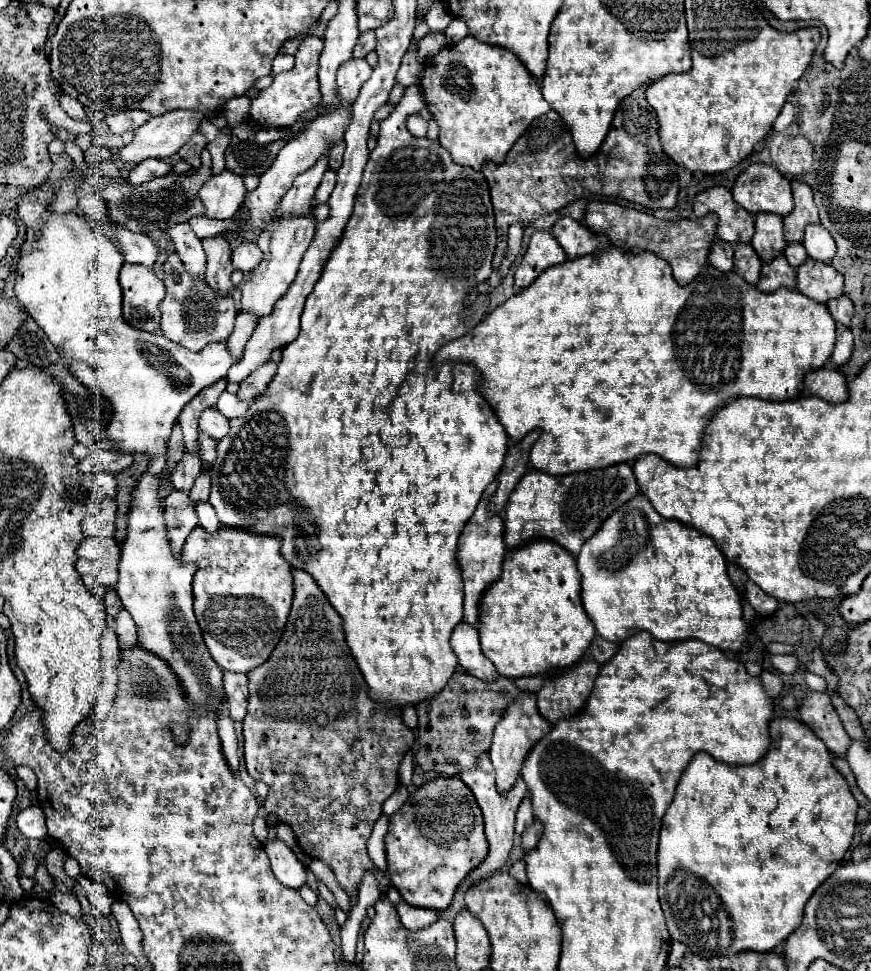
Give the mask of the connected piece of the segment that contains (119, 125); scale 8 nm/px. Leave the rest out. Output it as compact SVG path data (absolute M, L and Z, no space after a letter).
M125 110L121 114L107 116L107 126L113 134L123 134L127 130L135 130L135 128L143 126L149 118L151 118L151 114L145 114L141 110Z

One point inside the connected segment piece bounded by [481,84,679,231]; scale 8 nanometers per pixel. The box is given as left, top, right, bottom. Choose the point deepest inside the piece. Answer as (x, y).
(542, 172)

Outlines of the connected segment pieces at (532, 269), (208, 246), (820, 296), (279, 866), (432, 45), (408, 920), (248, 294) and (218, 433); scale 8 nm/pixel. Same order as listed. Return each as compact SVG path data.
M535 232L531 236L529 248L515 270L515 286L525 288L529 286L543 270L563 264L567 260L565 250L561 250L559 242L553 238L551 232Z
M221 236L205 238L203 248L207 254L207 278L205 280L207 280L209 288L221 298L233 296L235 286L231 284L233 266L231 266L229 242Z
M809 258L797 268L797 290L819 304L827 304L843 296L843 278L831 264Z
M267 840L265 852L271 860L275 878L293 890L299 890L307 884L307 868L295 858L295 854L281 840Z
M435 32L435 34L427 34L423 40L421 40L421 46L419 46L419 52L417 52L417 60L423 64L427 62L433 54L437 54L437 50L445 48L447 46L447 40L441 32Z
M403 900L397 904L397 912L401 912L401 924L407 930L421 930L421 928L427 928L429 924L433 924L437 920L437 912L435 910L415 908L415 906L409 906Z
M311 212L305 218L289 218L289 222L281 222L281 226L269 226L269 230L263 230L259 234L257 246L263 252L263 262L249 274L249 280L243 284L243 290L241 290L243 310L249 310L259 318L271 314L273 304L285 294L289 284L295 280L301 258L309 248L313 234L315 234L315 220Z
M209 408L201 414L201 420L199 420L199 430L213 438L213 440L221 440L227 432L229 432L229 420L225 416L217 416L217 408Z

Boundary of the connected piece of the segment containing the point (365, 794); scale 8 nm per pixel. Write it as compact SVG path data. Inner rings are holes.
M293 570L293 582L295 598L281 642L265 664L247 674L249 712L243 720L247 772L253 780L269 786L263 802L267 814L277 814L283 824L291 826L299 848L307 856L325 862L351 898L357 896L359 882L367 870L375 872L385 892L389 880L373 866L367 854L367 840L381 816L383 802L399 788L397 770L405 752L413 746L415 734L403 724L399 712L393 710L391 714L391 710L369 698L367 684L345 642L341 618L315 580L305 570ZM295 776L305 780L305 790L295 788Z

